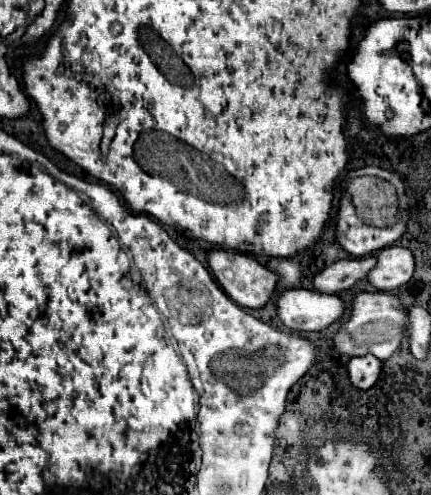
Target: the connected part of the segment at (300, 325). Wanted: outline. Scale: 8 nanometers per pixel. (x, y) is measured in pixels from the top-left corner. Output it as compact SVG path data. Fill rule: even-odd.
M289 289L277 299L277 313L285 327L299 333L323 331L343 319L347 305L339 295L309 289Z

